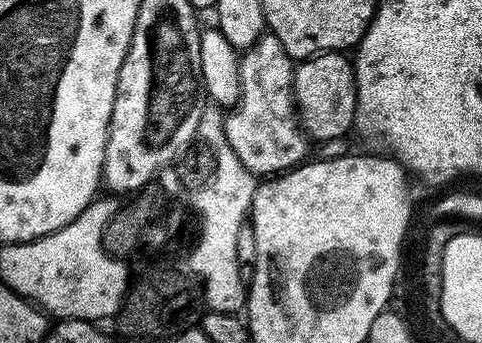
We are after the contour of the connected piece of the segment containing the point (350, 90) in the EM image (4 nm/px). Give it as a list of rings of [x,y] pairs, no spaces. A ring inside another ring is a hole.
[[[341,52],[298,61],[293,72],[293,101],[297,104],[301,129],[310,139],[323,143],[346,137],[357,120],[357,81],[352,61]]]

